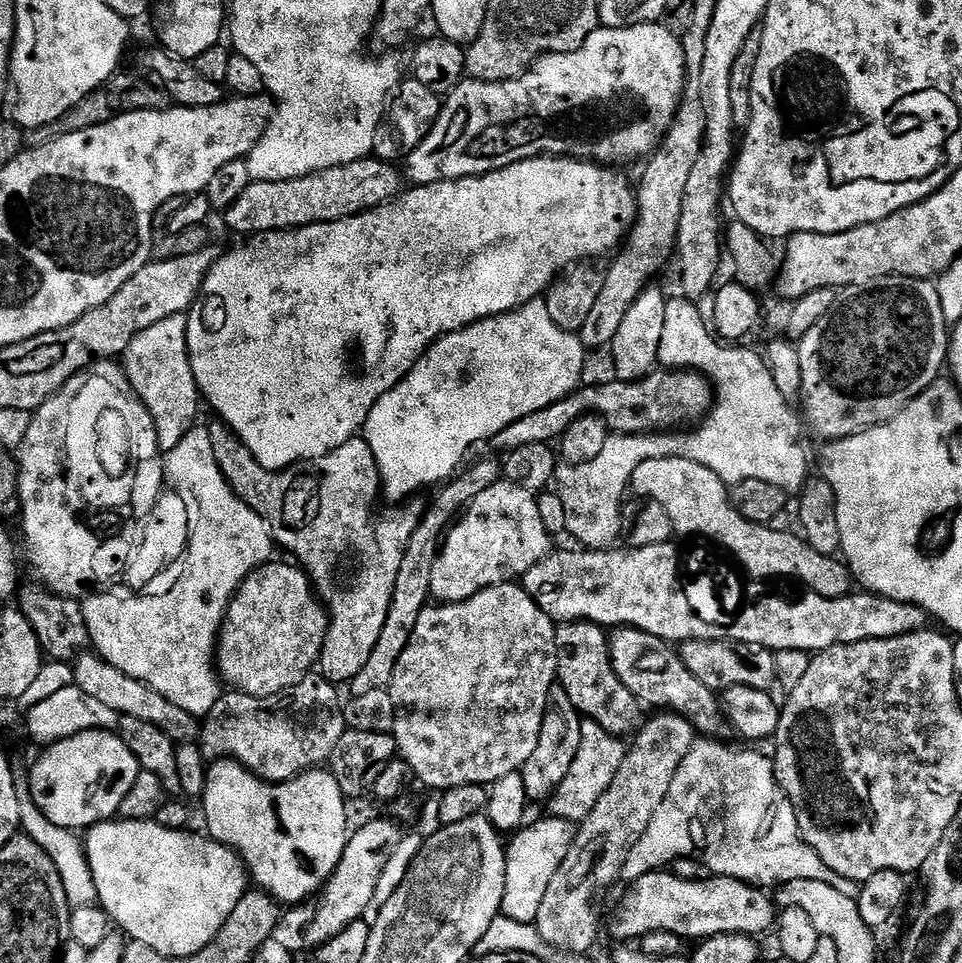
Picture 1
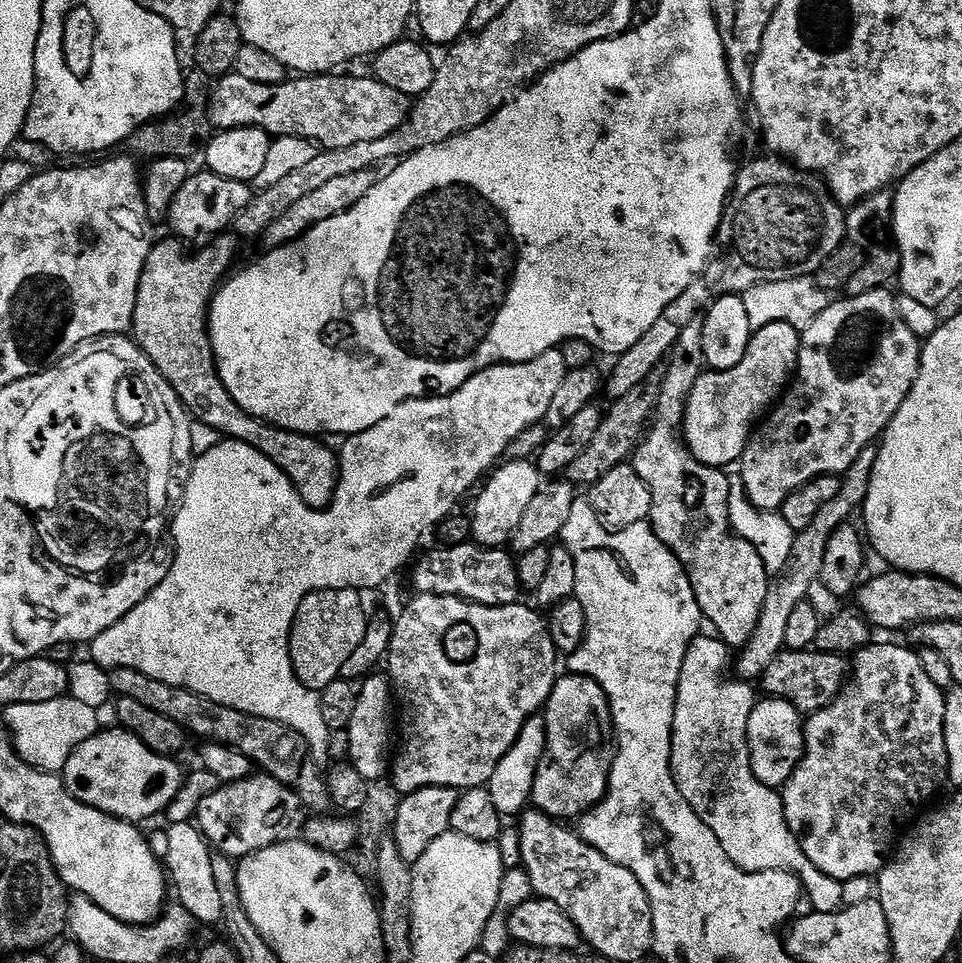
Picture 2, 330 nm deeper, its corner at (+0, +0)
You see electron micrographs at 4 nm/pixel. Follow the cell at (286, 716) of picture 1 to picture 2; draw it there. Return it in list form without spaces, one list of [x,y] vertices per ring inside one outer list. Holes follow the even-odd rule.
[[[253,774],[233,784],[221,784],[218,790],[214,790],[214,794],[210,794],[210,798],[202,801],[202,806],[198,806],[194,823],[215,851],[223,856],[243,858],[277,843],[281,839],[280,831],[283,830],[284,823],[295,814],[296,808],[298,809],[296,795],[282,782],[267,774]]]

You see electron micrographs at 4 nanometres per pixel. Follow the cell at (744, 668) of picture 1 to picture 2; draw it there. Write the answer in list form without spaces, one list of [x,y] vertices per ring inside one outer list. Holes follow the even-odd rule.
[[[785,650],[776,655],[774,662],[770,662],[770,666],[766,666],[762,677],[763,695],[790,702],[801,714],[811,714],[836,700],[844,689],[849,675],[849,661],[839,652]]]

